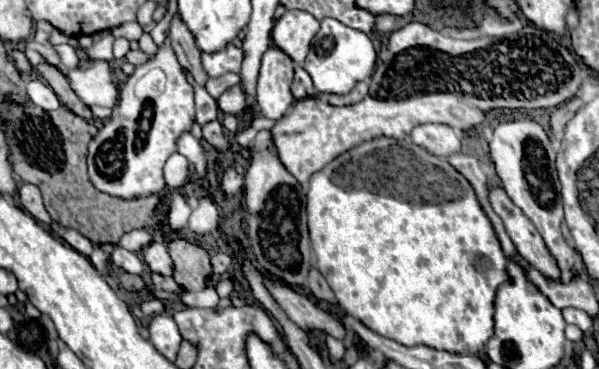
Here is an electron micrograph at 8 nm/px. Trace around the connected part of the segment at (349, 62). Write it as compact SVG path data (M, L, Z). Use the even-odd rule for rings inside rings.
M324 18L318 34L312 38L310 52L304 62L304 70L310 74L318 92L348 94L358 82L366 80L374 72L376 50L368 34L354 30L334 18Z

